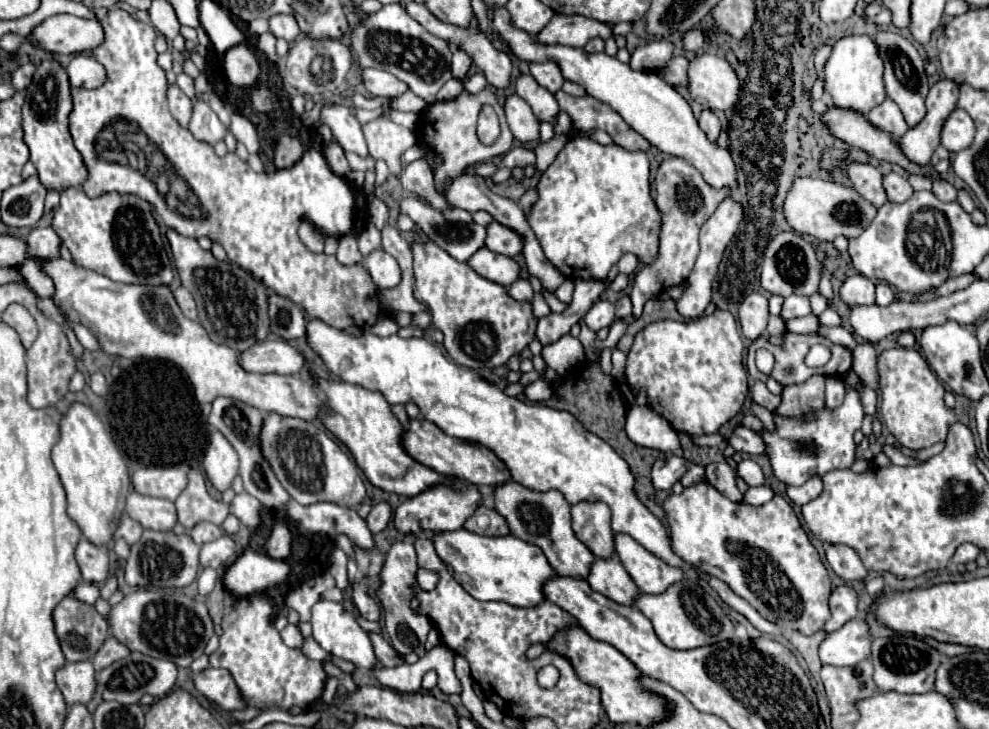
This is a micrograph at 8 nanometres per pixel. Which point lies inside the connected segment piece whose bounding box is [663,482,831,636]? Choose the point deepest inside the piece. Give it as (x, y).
(763, 554)

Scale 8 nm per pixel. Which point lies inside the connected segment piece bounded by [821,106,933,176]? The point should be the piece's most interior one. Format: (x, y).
(851, 127)

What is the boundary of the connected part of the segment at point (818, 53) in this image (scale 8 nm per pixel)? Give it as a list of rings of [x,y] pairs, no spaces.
[[[823,44],[823,46],[819,46],[815,50],[815,68],[817,68],[817,72],[821,72],[821,68],[825,66],[829,54],[831,54],[831,46],[829,44]]]

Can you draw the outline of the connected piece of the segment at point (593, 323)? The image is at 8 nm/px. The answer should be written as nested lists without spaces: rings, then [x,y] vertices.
[[[605,298],[597,300],[591,306],[591,310],[585,314],[585,318],[583,318],[583,322],[591,330],[595,330],[595,332],[601,330],[601,328],[605,328],[605,326],[611,326],[613,320],[615,320],[615,304],[609,302],[609,300],[605,300]]]

